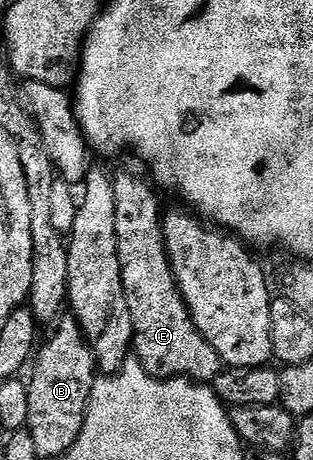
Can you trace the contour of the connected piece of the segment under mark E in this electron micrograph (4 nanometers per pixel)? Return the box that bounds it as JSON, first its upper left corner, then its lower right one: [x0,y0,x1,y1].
[111,155,225,383]

